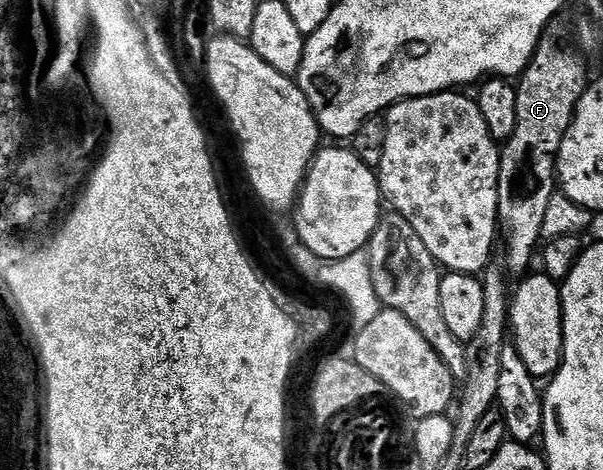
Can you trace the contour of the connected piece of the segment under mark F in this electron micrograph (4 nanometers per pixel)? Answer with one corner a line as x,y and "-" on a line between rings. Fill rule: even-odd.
558,24
551,25
542,35
534,57
530,60
524,73
517,79
518,95
516,96
516,132
501,147
500,180
498,181
498,225
501,237
506,237
506,258
504,265
511,275
522,276
531,269
530,261
535,261
536,251
543,241
542,229
544,216
548,213
548,204
556,193
556,175
558,173
558,153
560,144
572,124
574,114
580,104
580,96
586,91
586,62
583,55
570,47
565,38
566,30

